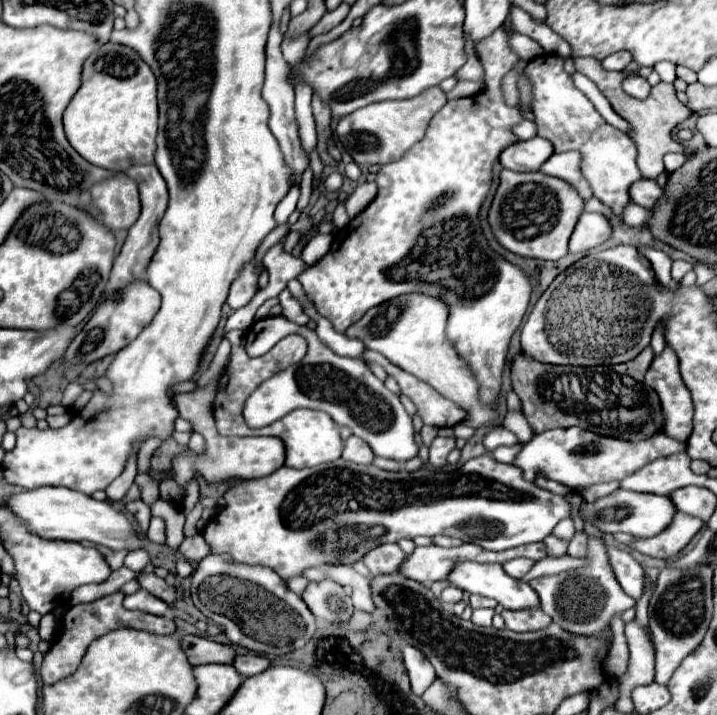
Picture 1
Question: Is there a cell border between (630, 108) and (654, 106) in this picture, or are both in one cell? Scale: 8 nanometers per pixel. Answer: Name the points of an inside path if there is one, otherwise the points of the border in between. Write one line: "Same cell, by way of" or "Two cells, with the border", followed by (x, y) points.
Same cell, by way of (642, 109)

